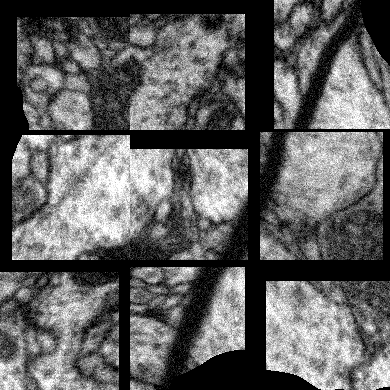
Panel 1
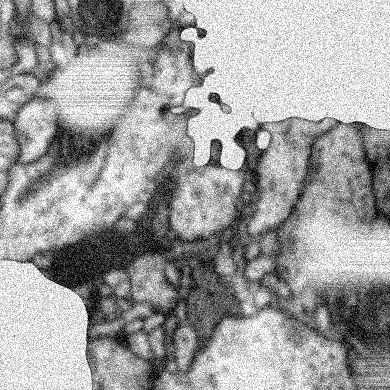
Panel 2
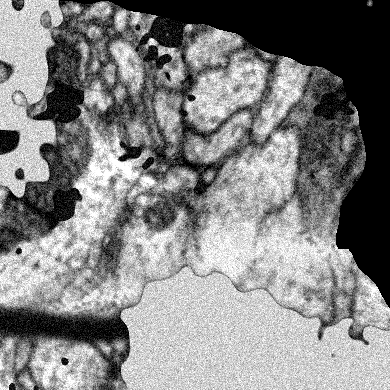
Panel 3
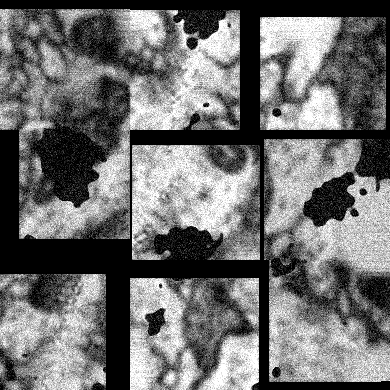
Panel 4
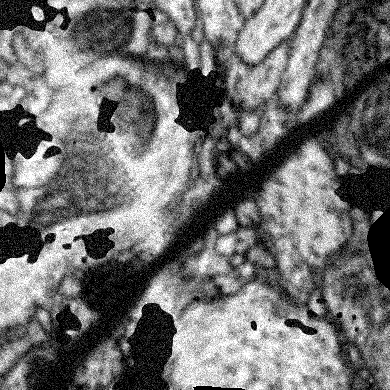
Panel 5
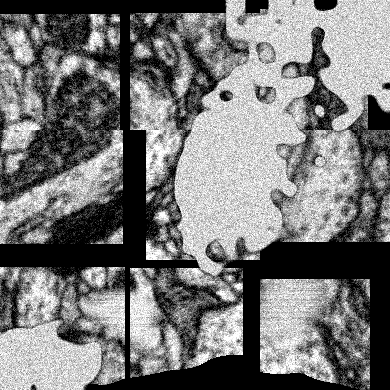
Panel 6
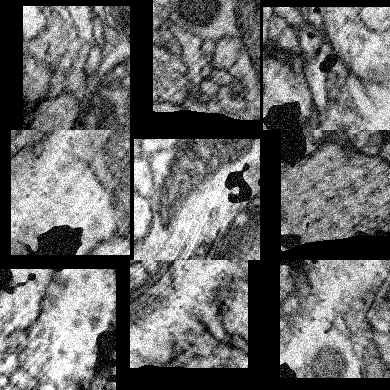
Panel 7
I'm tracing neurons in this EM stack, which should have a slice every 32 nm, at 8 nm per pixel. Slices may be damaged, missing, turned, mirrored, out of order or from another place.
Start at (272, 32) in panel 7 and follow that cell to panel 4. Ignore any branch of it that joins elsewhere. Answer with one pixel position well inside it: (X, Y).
(136, 43)

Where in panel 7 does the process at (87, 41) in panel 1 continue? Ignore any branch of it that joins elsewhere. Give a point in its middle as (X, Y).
(84, 16)

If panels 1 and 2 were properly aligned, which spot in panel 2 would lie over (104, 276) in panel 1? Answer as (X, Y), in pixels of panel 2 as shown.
(79, 276)

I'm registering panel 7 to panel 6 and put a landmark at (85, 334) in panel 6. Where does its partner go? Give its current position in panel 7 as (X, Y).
(238, 279)

